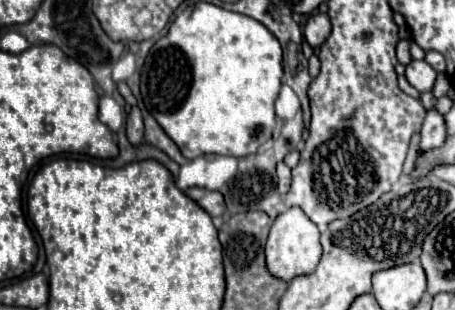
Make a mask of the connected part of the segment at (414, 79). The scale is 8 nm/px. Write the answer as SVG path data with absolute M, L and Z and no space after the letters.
M410 61L410 65L406 65L406 79L420 93L432 91L436 81L436 71L426 61Z

